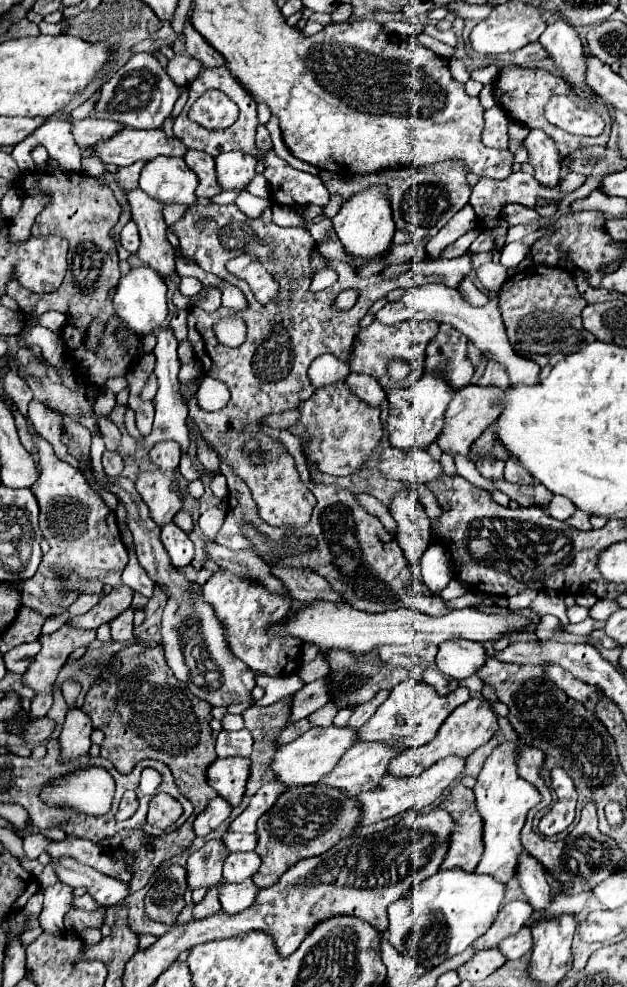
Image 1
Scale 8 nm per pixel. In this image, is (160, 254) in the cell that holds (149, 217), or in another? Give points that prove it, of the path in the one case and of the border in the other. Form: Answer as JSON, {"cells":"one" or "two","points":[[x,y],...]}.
{"cells":"one","points":[[157,236]]}

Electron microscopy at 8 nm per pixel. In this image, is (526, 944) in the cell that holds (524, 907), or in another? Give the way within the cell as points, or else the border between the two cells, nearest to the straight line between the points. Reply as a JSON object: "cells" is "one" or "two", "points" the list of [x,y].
{"cells":"two","points":[[497,948],[502,940],[505,940],[506,938],[509,938],[510,936],[517,934],[523,927],[525,927]]}

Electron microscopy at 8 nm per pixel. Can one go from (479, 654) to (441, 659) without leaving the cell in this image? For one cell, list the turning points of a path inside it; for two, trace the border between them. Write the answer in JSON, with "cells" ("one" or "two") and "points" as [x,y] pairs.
{"cells":"one","points":[[460,659]]}

